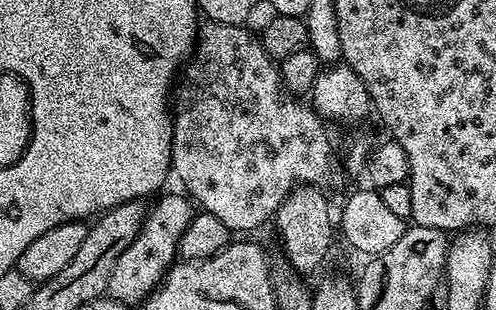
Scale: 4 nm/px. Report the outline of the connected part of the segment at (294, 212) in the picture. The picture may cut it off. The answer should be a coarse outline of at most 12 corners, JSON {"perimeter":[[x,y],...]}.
{"perimeter":[[314,184],[274,213],[285,261],[309,276],[326,258],[336,218]]}

